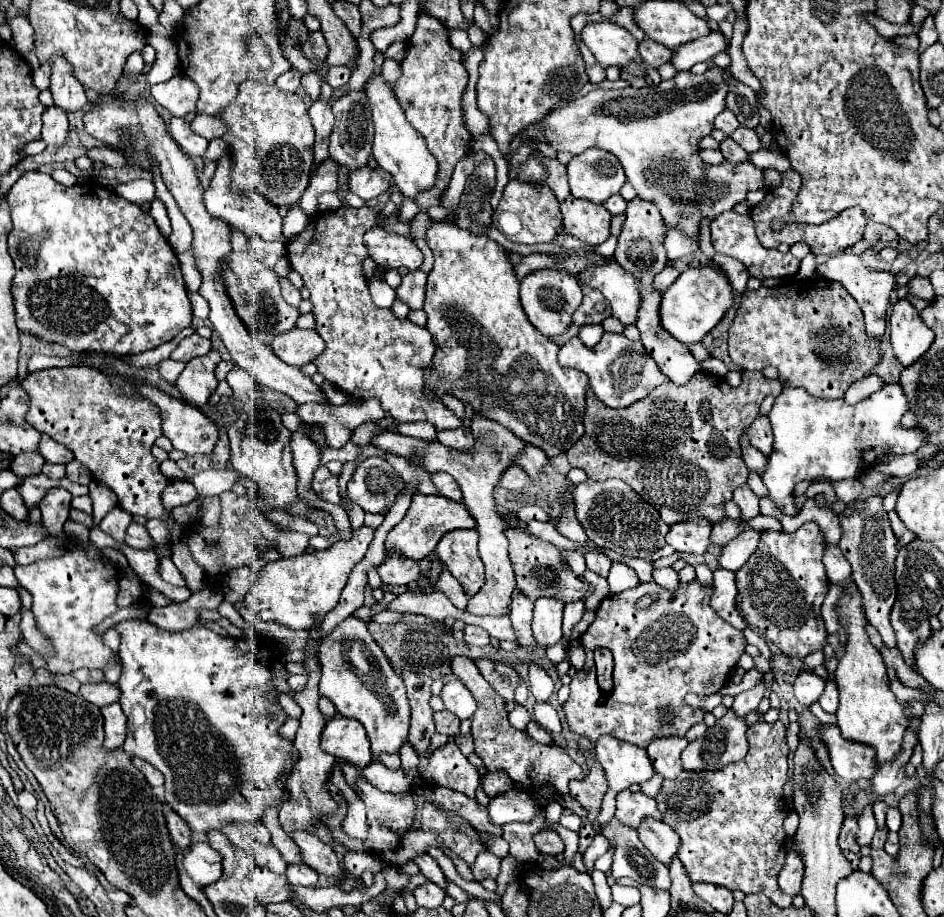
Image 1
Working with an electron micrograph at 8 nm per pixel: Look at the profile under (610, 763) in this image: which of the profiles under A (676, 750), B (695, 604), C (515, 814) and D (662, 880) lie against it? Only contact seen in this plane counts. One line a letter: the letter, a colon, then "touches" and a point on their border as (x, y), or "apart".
A: touches (650, 760)
B: touches (620, 740)
C: apart
D: touches (607, 821)

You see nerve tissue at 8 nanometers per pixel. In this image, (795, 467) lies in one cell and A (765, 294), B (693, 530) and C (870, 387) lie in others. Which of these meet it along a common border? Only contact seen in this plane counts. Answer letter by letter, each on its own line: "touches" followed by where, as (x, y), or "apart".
A: touches (812, 394)
B: apart
C: touches (864, 398)

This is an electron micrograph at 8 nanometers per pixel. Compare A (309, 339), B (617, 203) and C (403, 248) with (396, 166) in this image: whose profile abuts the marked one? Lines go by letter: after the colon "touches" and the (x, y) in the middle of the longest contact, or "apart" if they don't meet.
A: apart
B: apart
C: apart

